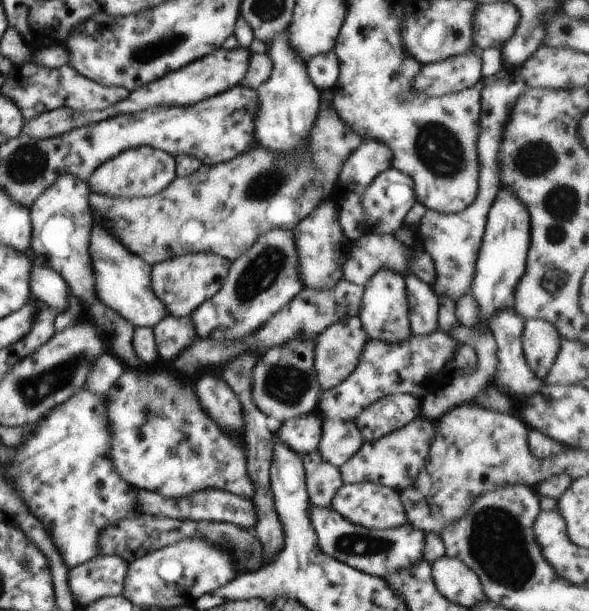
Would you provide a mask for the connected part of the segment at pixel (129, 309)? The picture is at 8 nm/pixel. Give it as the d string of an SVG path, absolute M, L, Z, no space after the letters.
M100 220L99 223L95 223L95 226L93 226L93 232L91 232L90 236L91 248L89 248L89 252L91 252L91 262L93 262L93 272L95 272L95 288L97 290L97 296L101 298L101 302L103 302L103 304L107 304L109 308L117 310L117 312L119 312L119 314L121 314L123 318L127 318L127 320L129 320L129 322L131 322L133 326L151 326L151 328L153 328L153 326L155 326L157 322L161 322L161 318L165 318L165 316L169 315L169 312L167 312L167 309L165 308L165 306L163 306L161 299L157 298L157 295L155 294L155 292L153 292L153 286L151 282L151 272L153 272L153 268L149 263L143 262L143 260L141 260L139 256L135 256L135 254L131 254L129 250L125 250L125 247L121 246L120 240L113 238L113 236L115 235L112 235L112 231L105 230L105 224L103 224L103 226L99 226L101 222L105 221Z

